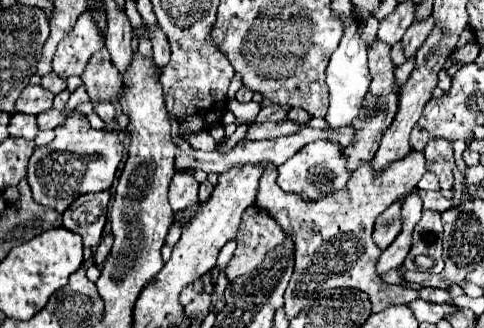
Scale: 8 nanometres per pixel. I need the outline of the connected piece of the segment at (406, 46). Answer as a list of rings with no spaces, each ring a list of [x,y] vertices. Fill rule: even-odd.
[[[429,16],[427,20],[415,22],[415,24],[409,26],[409,30],[405,32],[405,38],[401,40],[401,42],[403,42],[403,52],[405,52],[405,58],[407,58],[407,60],[413,58],[415,52],[419,50],[419,46],[425,42],[429,30],[433,28],[433,22],[435,22],[433,16]]]

